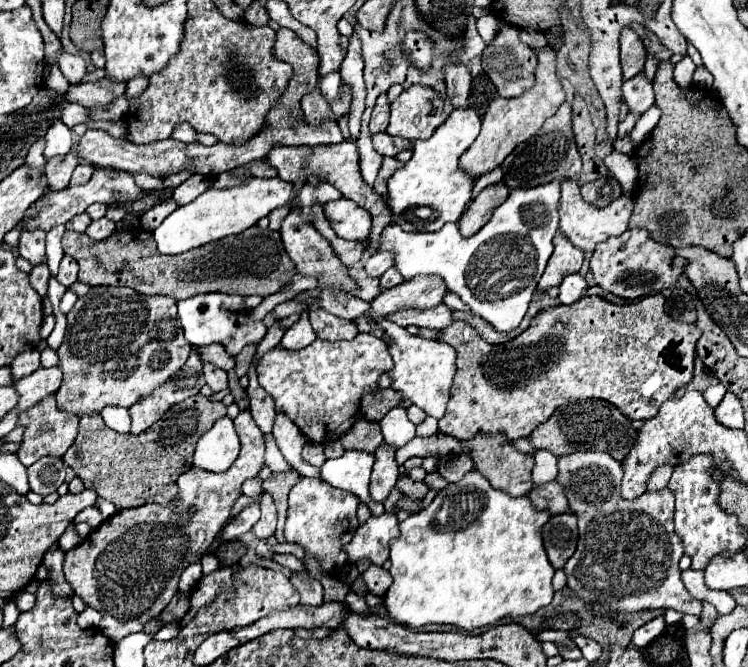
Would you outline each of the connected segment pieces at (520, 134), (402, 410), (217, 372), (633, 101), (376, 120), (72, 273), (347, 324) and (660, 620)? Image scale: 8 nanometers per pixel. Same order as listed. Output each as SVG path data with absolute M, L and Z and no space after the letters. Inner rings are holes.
M539 49L537 59L539 59L539 63L535 69L535 85L531 89L527 89L519 97L513 97L513 99L495 97L489 103L487 113L483 115L483 125L481 125L479 137L467 149L467 153L461 157L461 169L467 169L467 173L481 177L483 173L499 167L505 161L505 157L519 143L533 137L541 129L545 119L555 115L559 105L565 103L565 91L563 91L559 75L557 75L557 51L555 49Z
M395 407L381 419L381 431L385 443L393 447L403 447L415 437L415 425L407 417L407 407Z
M205 363L205 365L203 365L203 373L205 373L205 379L207 379L207 385L209 385L213 391L223 391L223 389L227 389L227 373L225 373L223 369L217 369L215 365Z
M639 73L623 83L623 99L629 111L637 115L643 115L655 103L653 83L647 79L645 73Z
M381 93L377 99L377 105L373 109L373 117L371 117L371 133L381 133L385 131L389 125L389 101L387 101L387 93Z
M65 255L65 257L61 259L61 265L59 265L59 275L57 275L57 281L59 281L61 285L69 287L71 283L75 283L75 281L77 281L77 271L79 271L77 261L75 261L73 257Z
M313 309L309 313L309 319L319 339L339 341L339 339L353 339L357 335L357 327L353 325L353 321L345 321L323 309Z
M655 617L653 621L645 623L643 627L639 627L635 633L633 633L633 645L635 647L647 647L655 637L659 637L665 629L665 617Z

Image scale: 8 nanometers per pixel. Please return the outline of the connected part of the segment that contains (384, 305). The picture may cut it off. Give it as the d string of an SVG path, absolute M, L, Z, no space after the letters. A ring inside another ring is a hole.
M437 275L413 277L393 289L383 291L381 297L377 297L377 301L371 303L371 309L365 315L375 319L375 317L387 317L401 307L429 309L439 305L447 293L449 289L445 281Z

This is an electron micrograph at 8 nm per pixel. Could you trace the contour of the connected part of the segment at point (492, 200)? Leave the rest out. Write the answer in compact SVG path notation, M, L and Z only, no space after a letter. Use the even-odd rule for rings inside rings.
M503 181L485 187L485 189L471 201L471 205L467 207L467 211L463 213L463 217L461 217L461 221L459 221L461 235L467 237L467 235L477 233L477 231L489 221L489 217L493 215L493 211L495 211L507 197L509 197L509 187L507 187Z

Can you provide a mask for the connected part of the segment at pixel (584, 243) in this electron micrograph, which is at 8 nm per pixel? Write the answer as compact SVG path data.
M567 179L561 185L561 207L559 207L561 223L559 223L559 231L565 233L573 245L577 245L579 249L589 253L589 251L593 251L593 245L627 231L629 217L633 215L633 205L635 205L635 195L633 193L629 193L629 195L623 193L619 199L611 201L607 207L595 207L595 205L583 201L583 197L579 193L579 185L575 181Z

